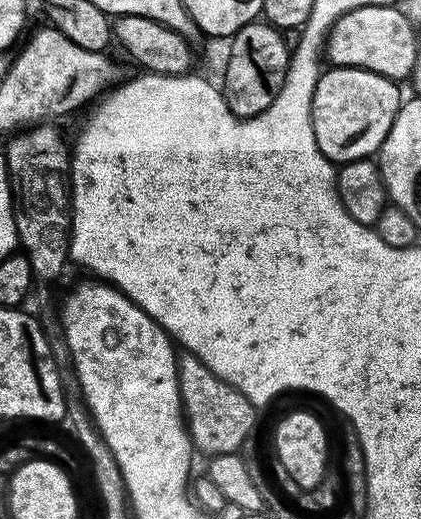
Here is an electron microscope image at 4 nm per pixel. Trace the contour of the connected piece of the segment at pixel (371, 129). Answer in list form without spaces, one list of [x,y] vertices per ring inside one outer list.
[[[331,66],[329,70],[330,72],[327,70],[321,76],[318,83],[313,84],[310,95],[312,129],[320,153],[324,153],[324,157],[335,165],[377,156],[392,129],[394,119],[398,115],[398,108],[404,102],[404,96],[398,92],[399,84],[393,79],[387,79],[384,75],[366,71],[362,67]]]

